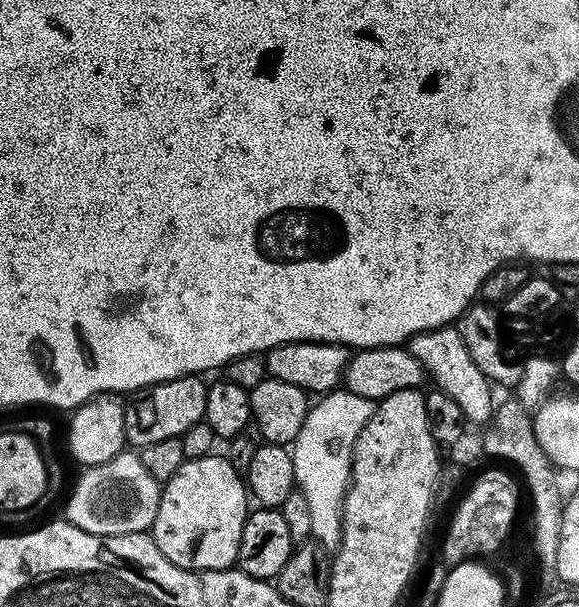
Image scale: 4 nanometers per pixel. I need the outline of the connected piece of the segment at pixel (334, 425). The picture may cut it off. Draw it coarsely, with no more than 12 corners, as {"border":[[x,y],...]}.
{"border":[[346,389],[310,404],[290,444],[311,539],[338,548],[351,455],[375,403]]}

